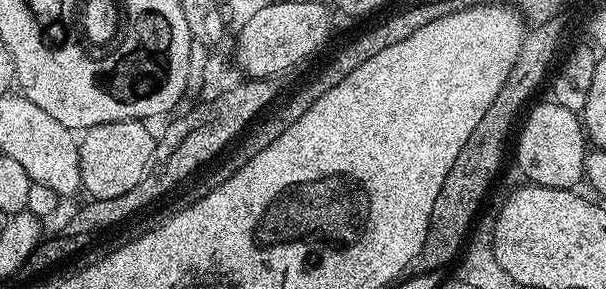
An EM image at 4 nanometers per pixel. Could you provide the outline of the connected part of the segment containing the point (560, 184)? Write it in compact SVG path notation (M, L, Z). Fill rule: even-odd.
M552 100L541 102L525 118L517 138L517 166L535 186L556 190L573 190L576 182L586 177L587 134L576 113Z

